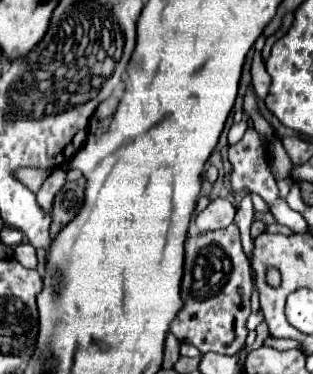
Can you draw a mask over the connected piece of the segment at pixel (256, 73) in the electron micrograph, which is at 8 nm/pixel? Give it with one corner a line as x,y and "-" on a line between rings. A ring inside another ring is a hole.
256,51
254,53
251,66
251,75
253,87
256,91
257,96
259,97
259,99
264,101
269,91
271,78
266,71
261,51

